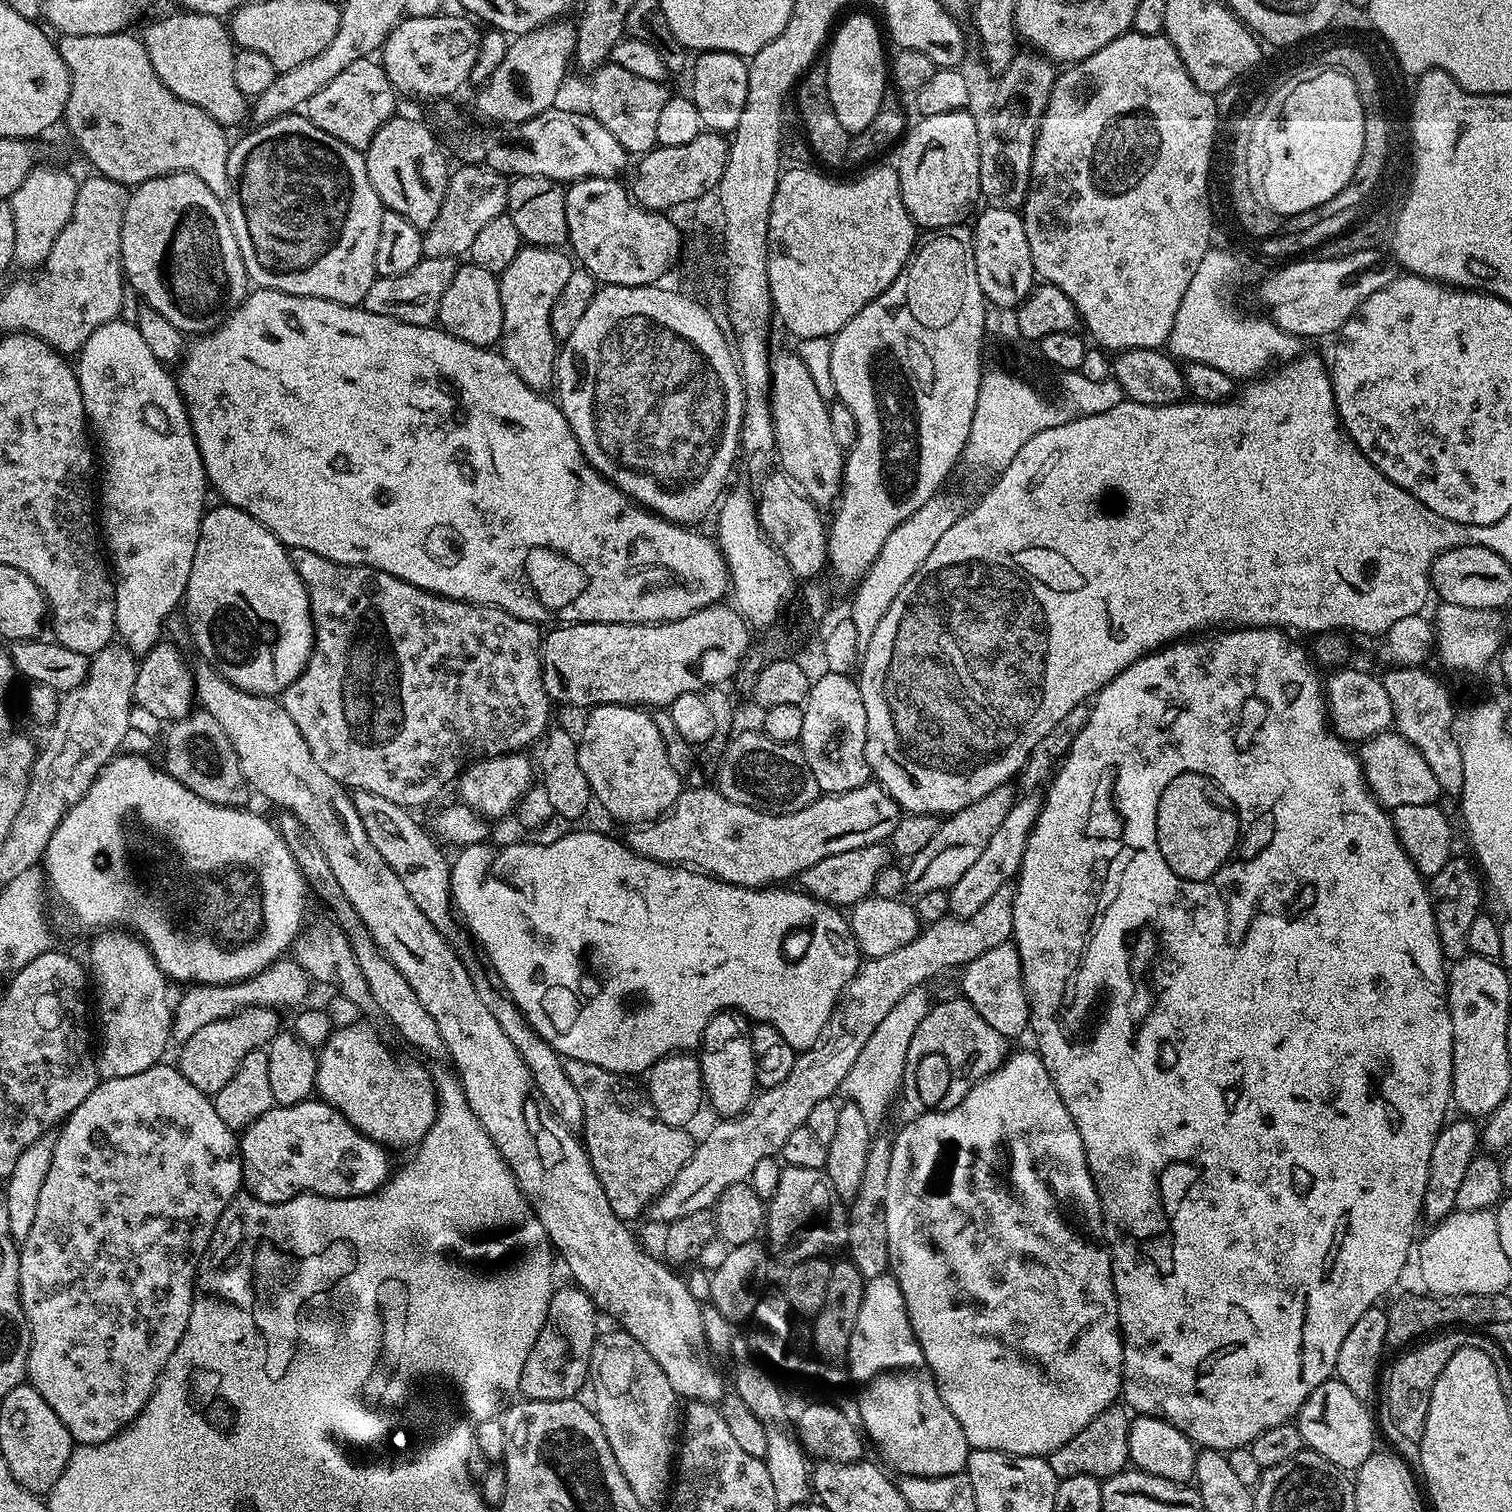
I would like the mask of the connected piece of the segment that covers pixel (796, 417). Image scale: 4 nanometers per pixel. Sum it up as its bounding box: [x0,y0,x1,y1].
[772,355,845,505]

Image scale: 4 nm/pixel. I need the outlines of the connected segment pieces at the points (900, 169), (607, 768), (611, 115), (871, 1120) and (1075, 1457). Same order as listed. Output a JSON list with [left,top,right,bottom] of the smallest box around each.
[[894,110,981,230],[576,704,682,826],[586,62,670,154],[842,987,933,1129],[1046,1402,1133,1482]]

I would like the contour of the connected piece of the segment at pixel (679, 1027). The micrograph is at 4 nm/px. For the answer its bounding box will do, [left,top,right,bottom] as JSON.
[451,830,862,1074]

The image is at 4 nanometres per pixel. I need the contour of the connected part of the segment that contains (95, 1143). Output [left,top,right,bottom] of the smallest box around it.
[18,1062,244,1445]

